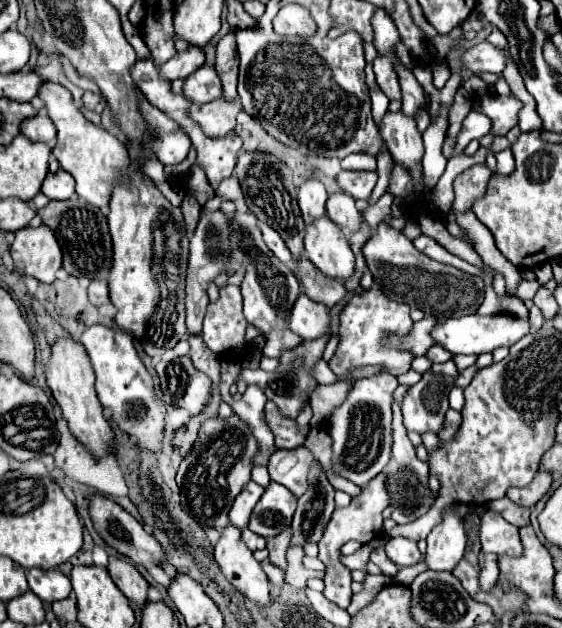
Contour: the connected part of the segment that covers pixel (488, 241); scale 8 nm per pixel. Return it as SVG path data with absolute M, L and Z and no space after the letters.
M468 212L464 216L456 216L460 228L466 232L466 240L468 244L482 256L484 264L488 264L490 268L498 270L504 274L506 278L506 290L508 294L512 296L514 294L514 288L518 286L520 282L520 274L518 274L518 268L512 266L500 252L498 248L494 246L494 240L492 240L492 234L488 232L488 228L484 228L484 224L480 224L480 220L476 220L474 212Z

